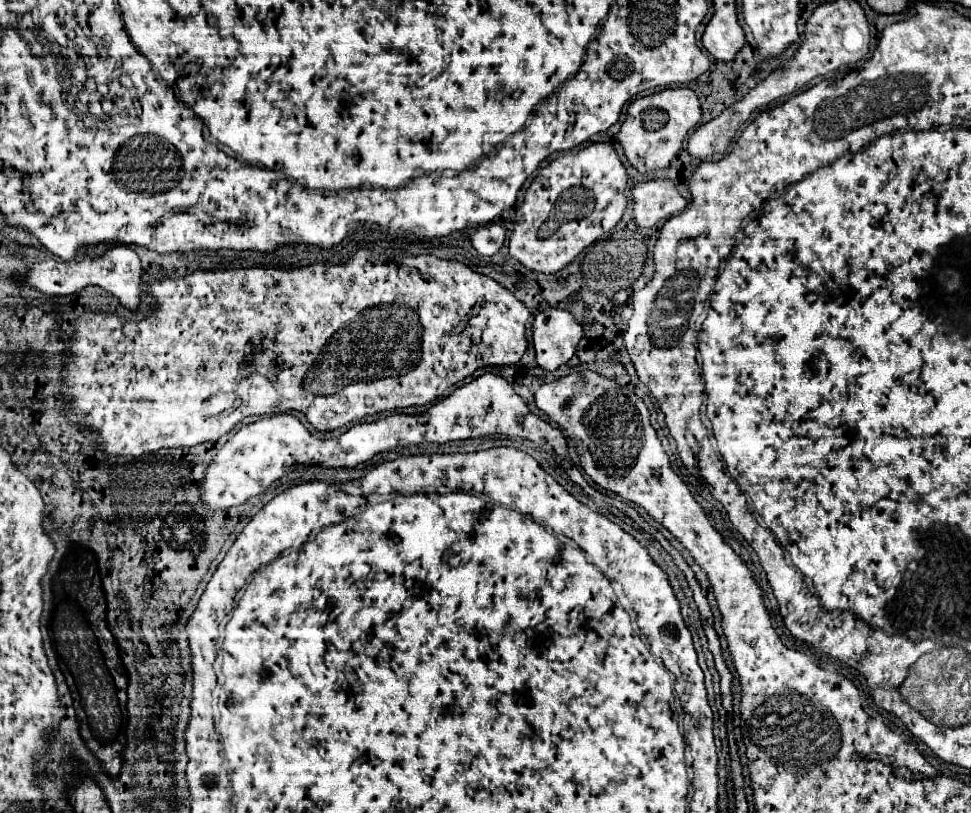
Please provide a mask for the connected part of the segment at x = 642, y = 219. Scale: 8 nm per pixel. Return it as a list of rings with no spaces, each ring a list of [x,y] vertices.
[[[652,178],[640,182],[632,190],[634,196],[634,220],[638,226],[652,228],[658,220],[666,220],[686,208],[688,200],[680,196],[678,182],[670,178]]]

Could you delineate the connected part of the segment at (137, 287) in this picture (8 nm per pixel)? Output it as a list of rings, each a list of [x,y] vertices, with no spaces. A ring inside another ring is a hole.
[[[116,246],[116,248],[108,250],[104,256],[96,258],[96,260],[82,258],[80,262],[78,260],[38,262],[38,264],[30,266],[26,282],[30,286],[34,286],[36,290],[48,294],[48,296],[74,294],[74,292],[80,292],[88,284],[98,284],[104,290],[108,290],[120,302],[122,308],[126,308],[128,312],[136,312],[138,306],[140,306],[140,294],[142,294],[142,274],[144,274],[144,270],[142,270],[138,254],[130,248],[126,248],[126,246]]]

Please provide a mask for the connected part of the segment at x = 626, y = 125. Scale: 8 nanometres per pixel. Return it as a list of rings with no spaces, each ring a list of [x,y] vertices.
[[[668,88],[650,96],[636,98],[628,106],[626,120],[622,122],[616,138],[622,144],[628,162],[638,172],[664,168],[678,154],[684,136],[700,122],[700,116],[702,116],[700,100],[690,88]]]

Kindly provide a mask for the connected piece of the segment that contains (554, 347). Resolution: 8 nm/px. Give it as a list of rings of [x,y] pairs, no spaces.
[[[542,310],[532,324],[532,342],[538,366],[544,370],[556,370],[566,364],[574,356],[582,332],[582,326],[568,310]]]

